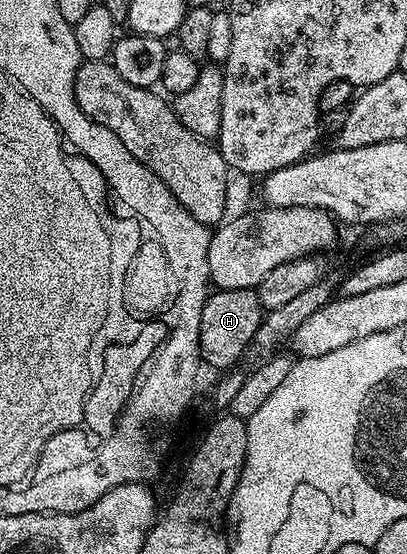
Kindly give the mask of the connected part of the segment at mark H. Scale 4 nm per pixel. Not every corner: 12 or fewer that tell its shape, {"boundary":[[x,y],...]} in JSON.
{"boundary":[[255,289],[209,293],[200,357],[228,372],[266,311]]}

